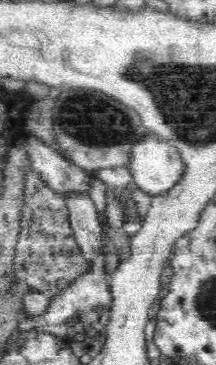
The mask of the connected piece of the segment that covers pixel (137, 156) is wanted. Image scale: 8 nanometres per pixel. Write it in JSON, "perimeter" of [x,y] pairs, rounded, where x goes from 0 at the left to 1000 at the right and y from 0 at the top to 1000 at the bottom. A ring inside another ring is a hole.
{"perimeter":[[[713,367],[667,375],[606,408],[597,447],[630,510],[694,537],[778,526],[824,507],[861,468],[843,422]]]}

